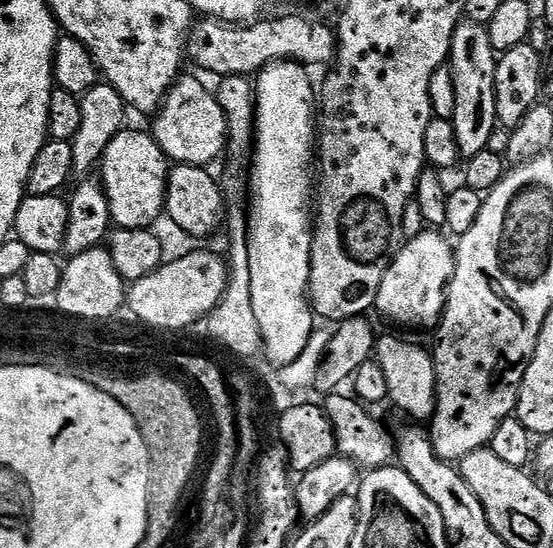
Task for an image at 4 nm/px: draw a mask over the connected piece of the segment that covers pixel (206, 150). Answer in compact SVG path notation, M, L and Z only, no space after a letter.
M180 74L175 84L167 90L153 134L157 145L161 145L172 164L210 168L214 159L219 161L224 158L227 149L227 118L216 92L212 88L210 91L197 76L187 74Z

